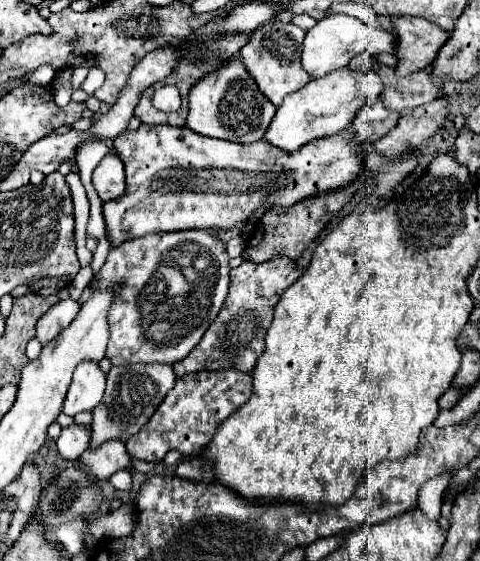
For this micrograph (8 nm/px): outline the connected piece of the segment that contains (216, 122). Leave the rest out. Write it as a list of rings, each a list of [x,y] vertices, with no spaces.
[[[231,59],[225,67],[209,73],[191,89],[187,127],[205,137],[217,137],[235,143],[255,143],[263,139],[263,133],[267,133],[275,111],[277,109],[257,89],[255,81],[245,71],[241,59]]]

